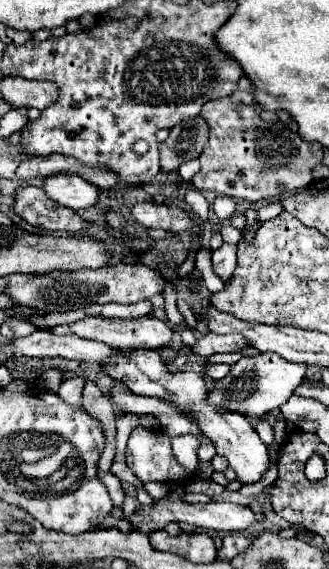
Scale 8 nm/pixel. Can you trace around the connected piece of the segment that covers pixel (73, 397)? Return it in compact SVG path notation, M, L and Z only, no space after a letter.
M72 378L72 380L64 380L60 390L58 390L58 396L64 400L64 402L70 402L70 404L76 404L82 408L84 404L84 378Z

